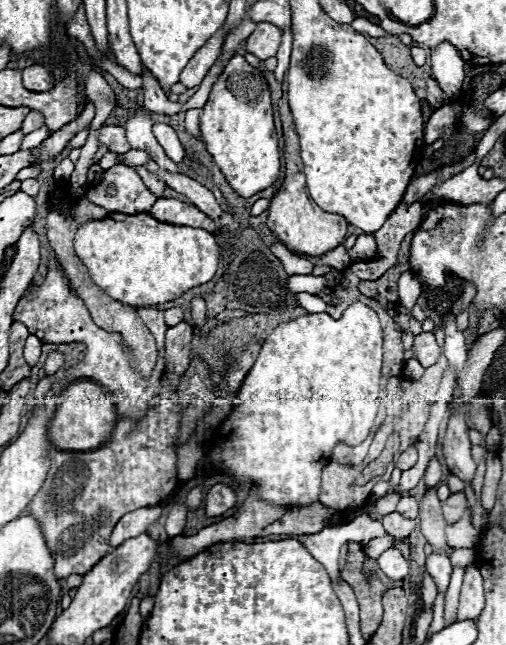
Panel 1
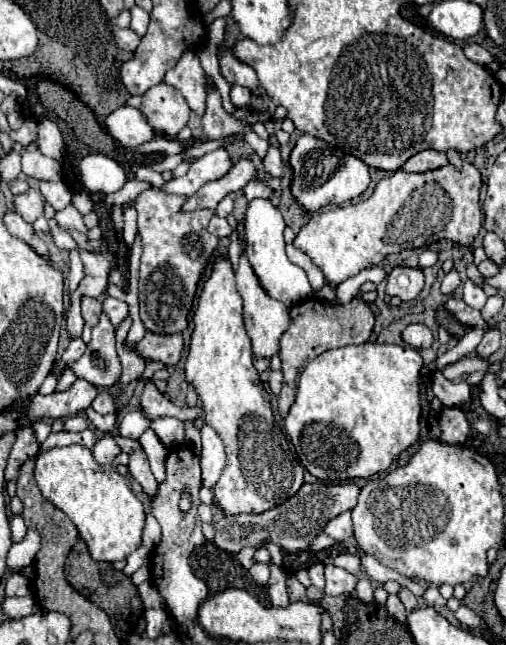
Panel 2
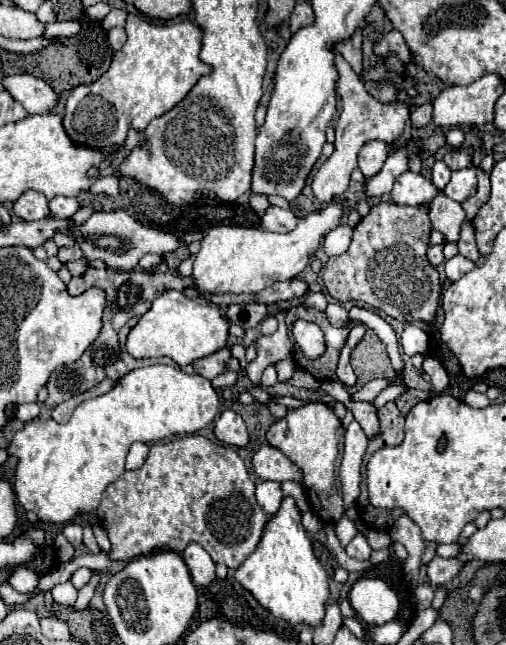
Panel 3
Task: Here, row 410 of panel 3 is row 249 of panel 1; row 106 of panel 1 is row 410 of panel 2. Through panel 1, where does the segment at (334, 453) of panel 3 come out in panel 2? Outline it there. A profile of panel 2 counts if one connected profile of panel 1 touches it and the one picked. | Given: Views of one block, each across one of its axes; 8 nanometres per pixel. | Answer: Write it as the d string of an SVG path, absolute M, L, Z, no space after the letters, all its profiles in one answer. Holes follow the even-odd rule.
M304 300L302 304L294 306L290 310L292 324L280 338L280 358L282 358L282 372L284 372L284 384L282 394L278 396L278 408L280 416L284 418L294 404L294 392L296 392L296 378L300 368L320 356L322 352L330 348L342 348L350 344L364 344L368 342L372 328L374 328L374 314L372 308L362 300L352 300L350 304L324 304L320 300Z

